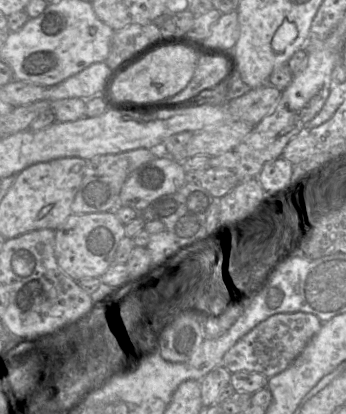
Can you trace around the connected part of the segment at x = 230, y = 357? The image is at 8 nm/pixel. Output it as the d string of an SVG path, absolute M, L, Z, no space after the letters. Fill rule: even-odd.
M305 312L278 313L258 324L224 355L222 365L232 374L239 371L257 372L268 378L285 369L303 352L322 327L321 320Z

